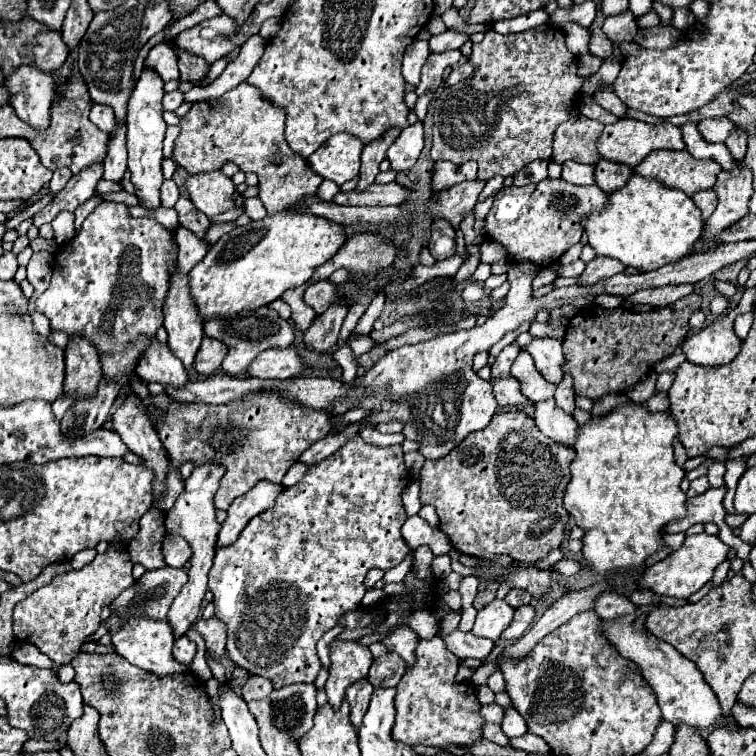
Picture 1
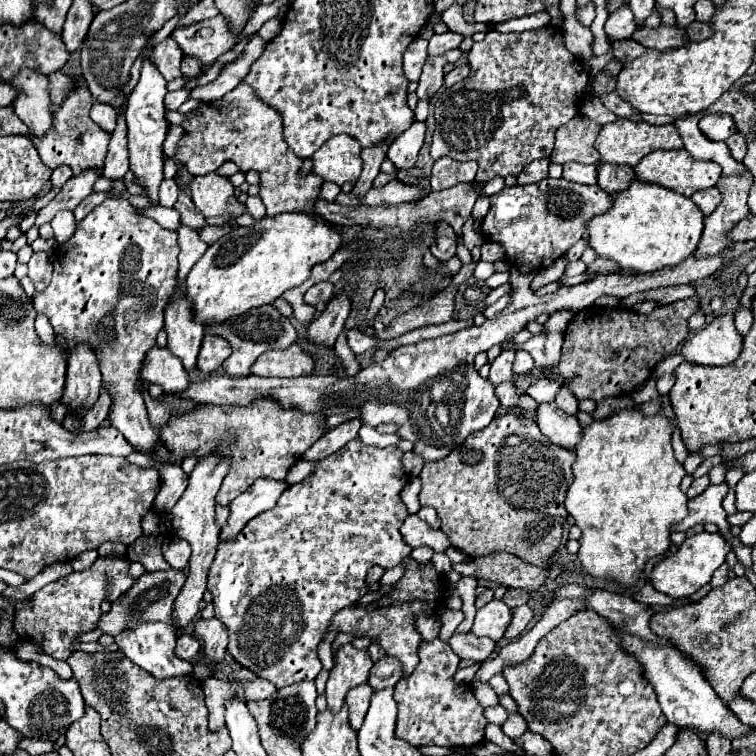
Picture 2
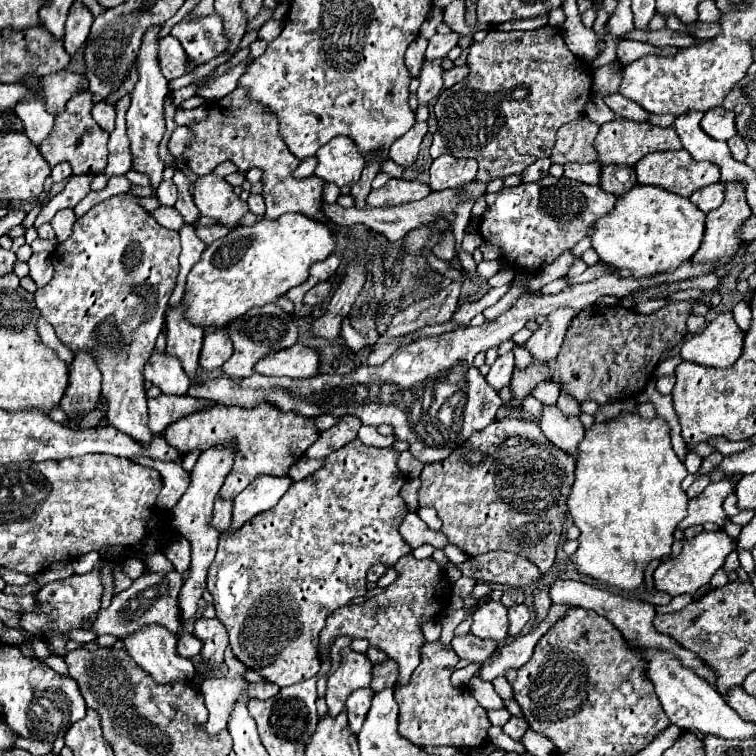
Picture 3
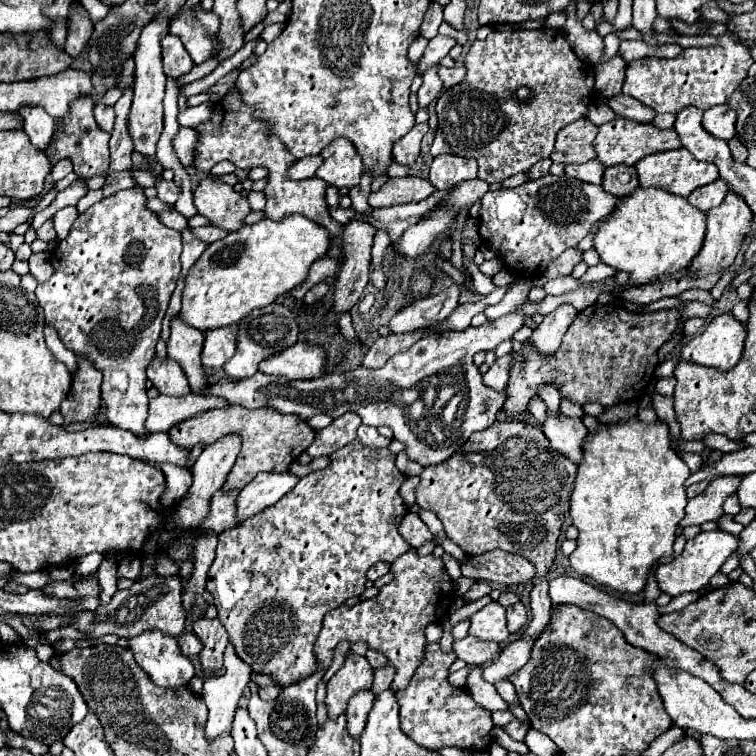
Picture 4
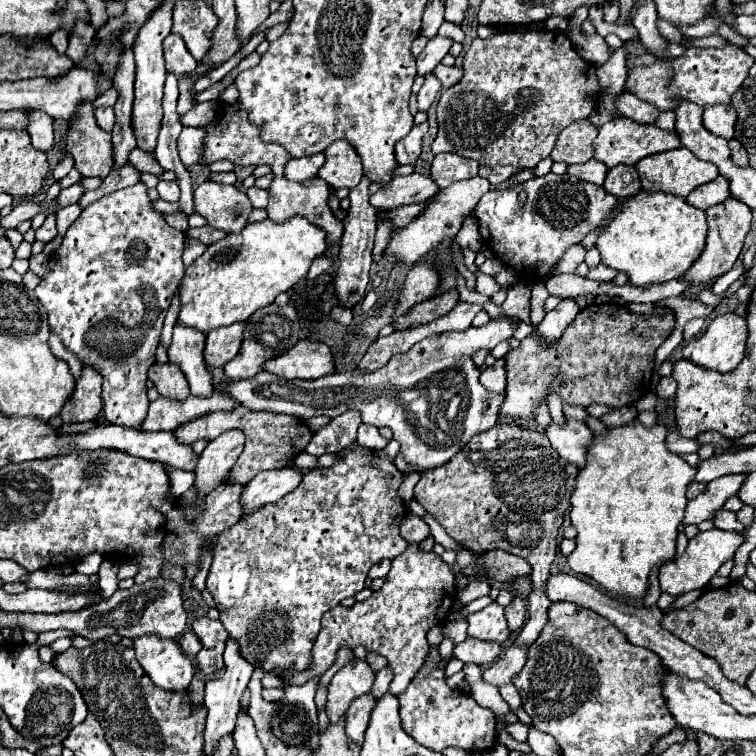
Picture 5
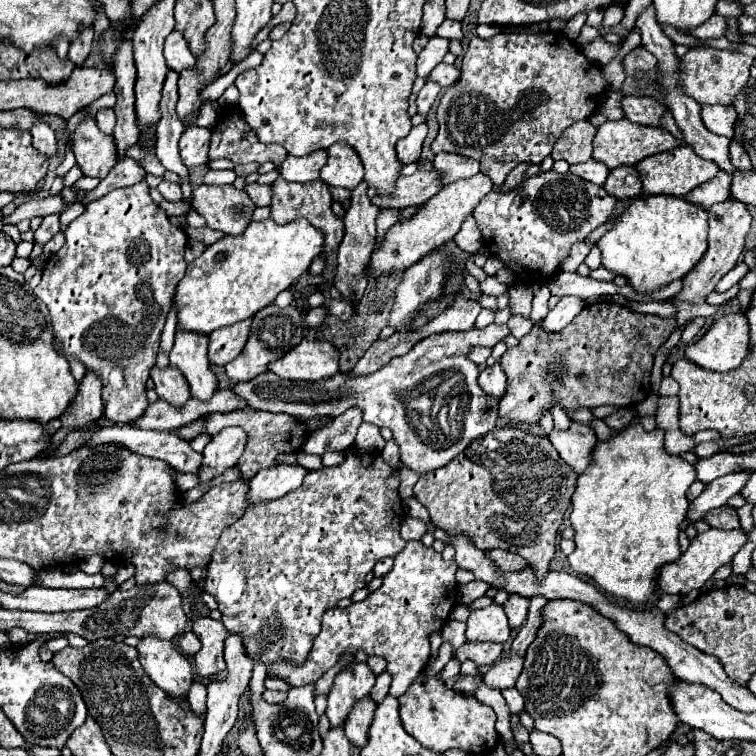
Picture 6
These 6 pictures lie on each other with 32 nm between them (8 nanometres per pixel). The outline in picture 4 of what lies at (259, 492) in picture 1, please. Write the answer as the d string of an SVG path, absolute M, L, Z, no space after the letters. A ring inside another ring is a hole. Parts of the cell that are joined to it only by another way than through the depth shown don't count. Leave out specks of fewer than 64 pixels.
M262 472L260 476L256 476L236 498L236 518L238 518L236 524L276 504L288 490L292 490L292 486L296 486L296 482L298 478L292 476L290 472L284 474Z

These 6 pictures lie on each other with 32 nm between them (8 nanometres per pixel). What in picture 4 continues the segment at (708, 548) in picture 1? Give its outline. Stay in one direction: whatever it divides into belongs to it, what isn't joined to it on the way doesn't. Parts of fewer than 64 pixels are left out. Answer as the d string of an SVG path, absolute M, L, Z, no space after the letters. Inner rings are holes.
M722 530L700 532L698 536L694 536L692 540L686 542L684 552L680 556L658 566L658 570L656 570L658 588L670 596L680 596L682 592L698 592L720 570L720 566L726 562L726 558L732 552L736 552L736 548L738 548L738 536L732 536Z

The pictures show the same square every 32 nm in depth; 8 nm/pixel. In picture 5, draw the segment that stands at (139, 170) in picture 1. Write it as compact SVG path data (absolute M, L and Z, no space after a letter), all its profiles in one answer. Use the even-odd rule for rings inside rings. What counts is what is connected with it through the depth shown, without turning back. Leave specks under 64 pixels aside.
M164 4L152 16L146 20L146 24L140 28L136 44L134 44L134 58L136 58L136 84L134 84L134 106L132 106L132 126L136 136L136 146L144 152L154 152L158 132L160 132L160 120L162 120L162 94L164 94L164 80L166 80L166 68L164 68L164 56L162 56L162 40L170 34L172 28L172 4Z

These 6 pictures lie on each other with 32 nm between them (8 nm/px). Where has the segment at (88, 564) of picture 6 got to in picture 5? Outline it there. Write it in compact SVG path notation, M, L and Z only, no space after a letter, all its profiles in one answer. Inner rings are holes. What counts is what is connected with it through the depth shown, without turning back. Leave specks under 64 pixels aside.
M92 554L92 556L84 556L84 560L80 560L78 564L76 564L76 572L80 572L80 574L96 574L98 572L98 568L100 568L100 564L102 564L102 556L100 554Z

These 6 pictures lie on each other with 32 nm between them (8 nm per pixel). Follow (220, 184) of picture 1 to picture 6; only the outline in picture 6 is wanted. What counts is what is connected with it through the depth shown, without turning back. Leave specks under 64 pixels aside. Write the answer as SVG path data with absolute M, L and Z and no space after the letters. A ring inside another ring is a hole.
M200 184L194 190L192 206L206 218L206 226L224 234L238 236L250 224L254 202L244 190L234 186L210 186Z

